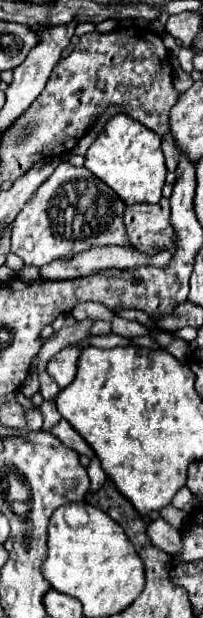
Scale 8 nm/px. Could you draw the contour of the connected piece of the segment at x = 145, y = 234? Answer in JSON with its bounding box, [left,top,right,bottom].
[125,198,173,256]

